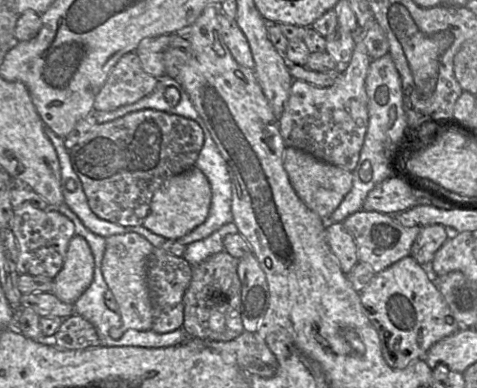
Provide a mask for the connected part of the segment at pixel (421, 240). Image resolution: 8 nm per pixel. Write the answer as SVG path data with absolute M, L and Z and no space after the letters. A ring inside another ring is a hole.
M443 225L423 226L412 245L410 255L426 268L431 265L436 252L447 239L448 233Z

